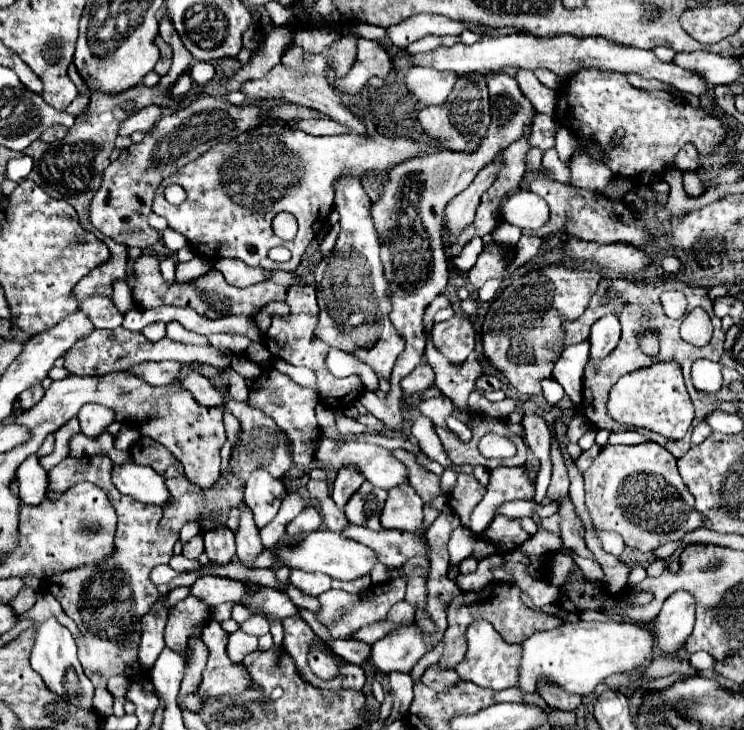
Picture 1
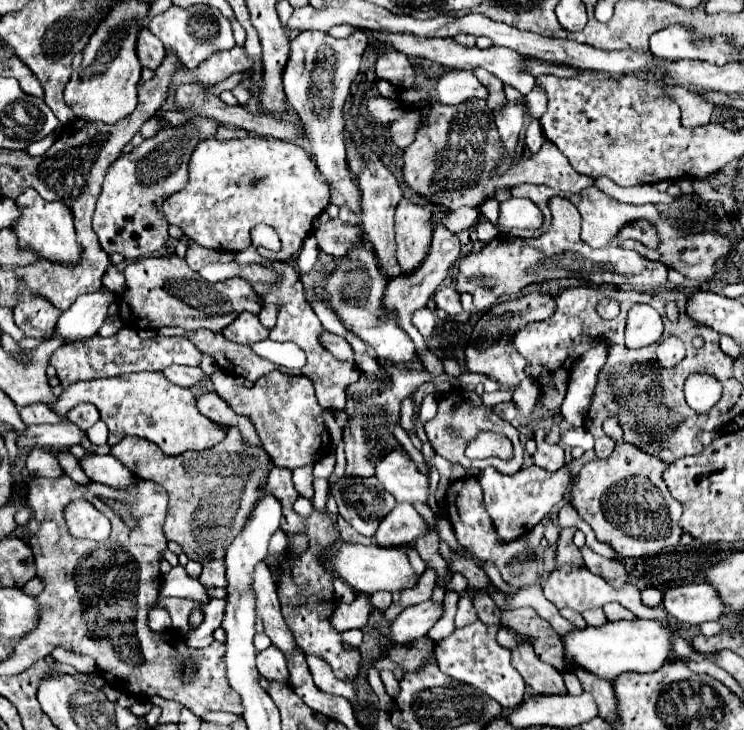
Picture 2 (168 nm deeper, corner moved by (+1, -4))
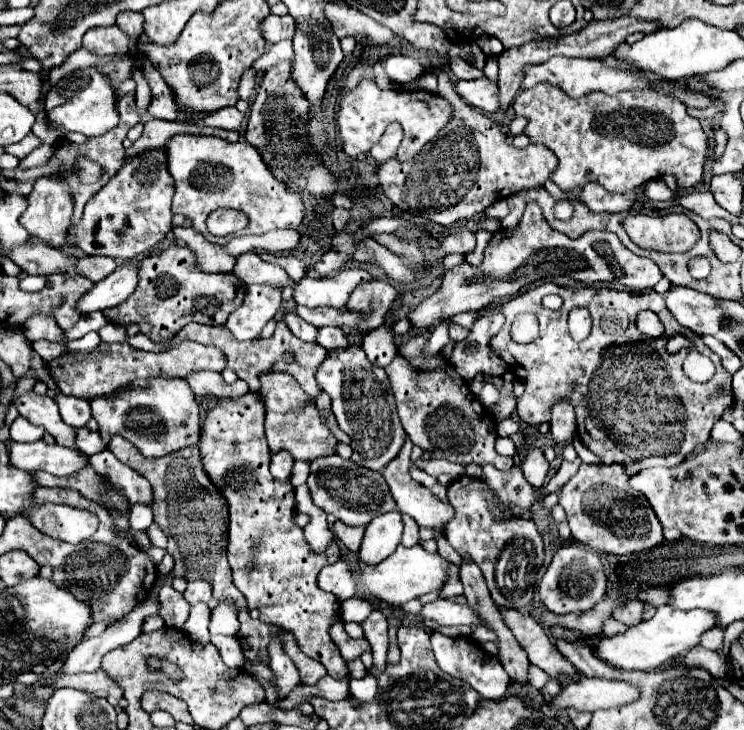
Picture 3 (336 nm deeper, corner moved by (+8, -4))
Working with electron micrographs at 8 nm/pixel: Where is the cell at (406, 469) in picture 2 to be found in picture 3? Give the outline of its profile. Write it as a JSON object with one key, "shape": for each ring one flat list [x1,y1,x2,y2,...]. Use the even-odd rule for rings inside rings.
{"shape":[[406,438,400,454,382,470,382,476,396,500,396,506,402,514,412,516,418,526,434,528,446,524,454,516,454,508,450,504,442,504,428,488,412,480,408,474,412,440]]}

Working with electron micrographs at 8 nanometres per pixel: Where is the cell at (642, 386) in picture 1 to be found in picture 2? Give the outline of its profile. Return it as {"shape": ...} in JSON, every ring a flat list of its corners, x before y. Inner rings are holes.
{"shape":[[617,416,605,420,603,430,615,441,613,452,609,458,591,460,581,468,579,480,571,488,571,506,593,528,597,540,609,544,619,556,653,556,677,546,683,534,679,528,683,508,661,480,667,464,627,444]]}

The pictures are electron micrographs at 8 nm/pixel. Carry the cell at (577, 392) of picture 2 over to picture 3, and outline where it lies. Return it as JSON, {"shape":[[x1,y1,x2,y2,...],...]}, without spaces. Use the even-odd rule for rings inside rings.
{"shape":[[560,400,552,406,550,428,554,442,570,442,576,436,576,414,568,400]]}

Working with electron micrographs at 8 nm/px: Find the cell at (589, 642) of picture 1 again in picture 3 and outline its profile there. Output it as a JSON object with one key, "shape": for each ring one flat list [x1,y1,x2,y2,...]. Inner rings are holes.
{"shape":[[660,606,650,620,644,620,636,626,628,626,626,632,618,632,614,636,594,636,592,646,600,660,606,660,618,668,628,670,654,670,670,658,676,658,690,648,698,646,700,634,714,628,716,618,702,610,674,610,670,606]]}

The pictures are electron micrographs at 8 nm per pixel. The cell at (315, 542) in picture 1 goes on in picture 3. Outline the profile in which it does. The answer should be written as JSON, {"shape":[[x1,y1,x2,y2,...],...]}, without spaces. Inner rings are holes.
{"shape":[[398,546,394,554,390,554,388,558,384,558,380,564,364,564,358,562,358,578,362,582,362,586,378,600,384,600,392,606,400,606,412,598,420,598,426,592,434,592,438,588,444,586,446,582,446,560,440,554,430,554,426,552,422,546]]}

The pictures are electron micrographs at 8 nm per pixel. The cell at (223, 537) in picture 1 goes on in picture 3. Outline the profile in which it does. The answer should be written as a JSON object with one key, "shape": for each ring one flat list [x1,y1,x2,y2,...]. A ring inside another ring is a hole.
{"shape":[[192,580,188,582,188,588,184,592,184,598,192,604,192,602,210,602,212,598,212,584,206,582,206,580]]}

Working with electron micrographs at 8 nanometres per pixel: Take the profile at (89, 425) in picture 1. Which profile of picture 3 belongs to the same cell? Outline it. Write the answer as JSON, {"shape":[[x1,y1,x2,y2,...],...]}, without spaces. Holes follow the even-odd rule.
{"shape":[[56,392,56,404,60,406,62,420,72,428,82,428,92,418,88,400,80,400,80,398]]}

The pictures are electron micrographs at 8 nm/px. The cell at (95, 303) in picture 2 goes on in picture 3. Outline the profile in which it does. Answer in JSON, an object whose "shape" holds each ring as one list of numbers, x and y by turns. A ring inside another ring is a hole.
{"shape":[[136,260,130,264,124,264,112,272,112,276,96,282,88,292,80,296,76,302,78,312,90,314,94,310,106,310,112,306,118,306,124,298,128,298,136,290]]}

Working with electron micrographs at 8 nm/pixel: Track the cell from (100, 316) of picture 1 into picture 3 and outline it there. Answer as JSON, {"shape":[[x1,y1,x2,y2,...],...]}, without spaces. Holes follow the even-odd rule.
{"shape":[[90,332,90,334,82,336,80,340,76,340,76,342,68,344,68,348,72,348,72,350,86,350,86,352,90,352,90,350,94,350,98,344,100,344,100,336,98,336,98,332]]}

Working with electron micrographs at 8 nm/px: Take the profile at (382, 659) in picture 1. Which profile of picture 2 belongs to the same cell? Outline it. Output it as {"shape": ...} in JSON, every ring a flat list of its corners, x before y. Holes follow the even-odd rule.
{"shape":[[433,600,405,608,391,624,391,632,389,632,391,642,407,644,407,642,413,642,415,638,427,636,429,628,443,616,443,612,445,612,445,606,435,604]]}

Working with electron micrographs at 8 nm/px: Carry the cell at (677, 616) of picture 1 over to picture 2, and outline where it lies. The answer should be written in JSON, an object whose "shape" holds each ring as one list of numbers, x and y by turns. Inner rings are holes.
{"shape":[[685,584,673,586,663,596,665,610,679,622,695,626,707,620,719,620,725,612,725,604,711,584]]}

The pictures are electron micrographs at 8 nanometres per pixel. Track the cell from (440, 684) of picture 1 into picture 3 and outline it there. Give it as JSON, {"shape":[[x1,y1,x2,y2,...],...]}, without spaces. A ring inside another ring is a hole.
{"shape":[[336,620,336,622,332,624,330,636,332,636,334,644,338,646,338,650,340,650,342,658,344,658,346,662,356,660,356,658,360,658,364,652,368,652,368,650,370,650,370,642,368,642,366,638,360,638,360,640,350,638,350,636,344,632,344,626,342,626,342,622,340,622,340,620]]}

